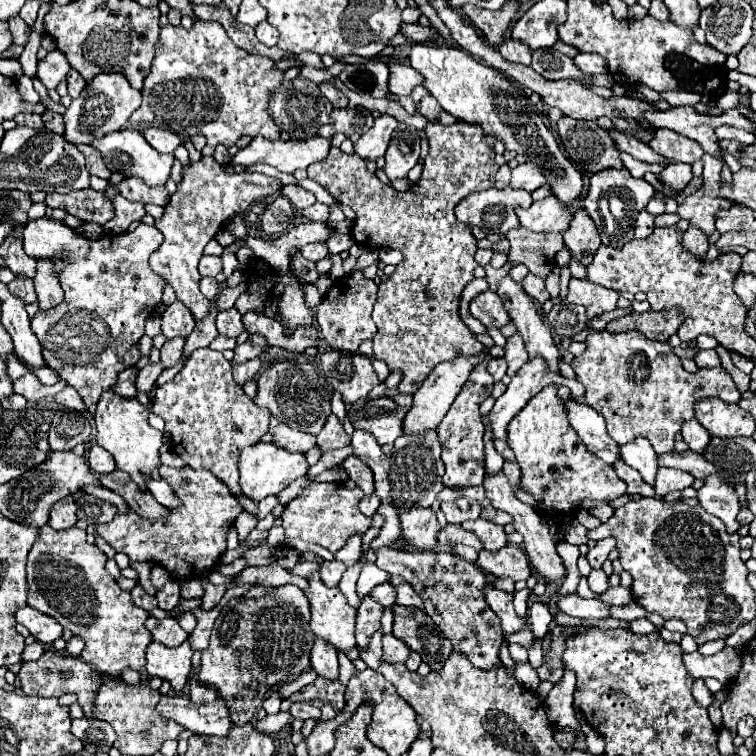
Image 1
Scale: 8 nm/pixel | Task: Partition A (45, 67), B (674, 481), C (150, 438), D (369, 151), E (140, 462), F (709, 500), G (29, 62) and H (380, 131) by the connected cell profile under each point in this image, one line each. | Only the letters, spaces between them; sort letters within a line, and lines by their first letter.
A
B
C E
D H
F
G

